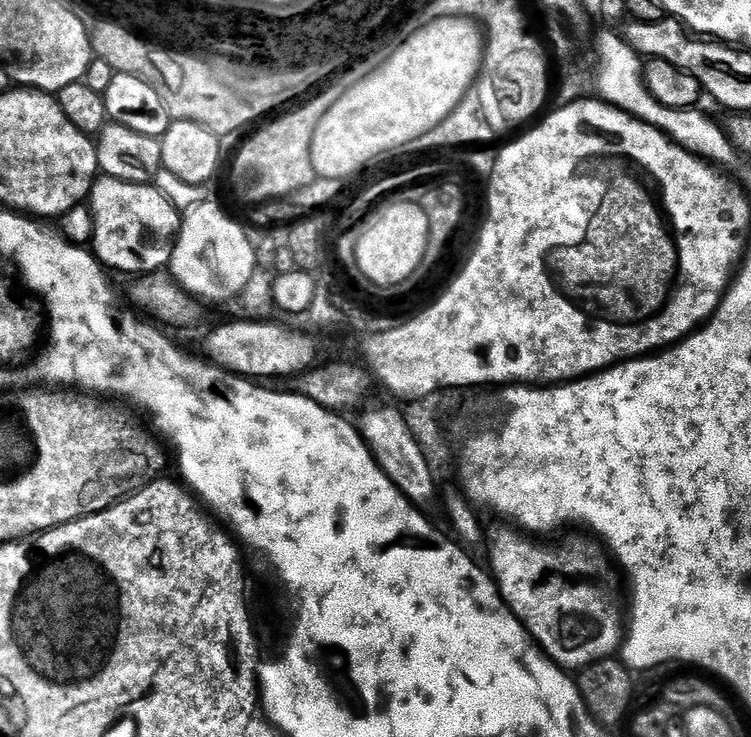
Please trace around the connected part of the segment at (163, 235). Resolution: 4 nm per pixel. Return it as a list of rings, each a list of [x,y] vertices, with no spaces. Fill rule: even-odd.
[[[101,175],[92,185],[90,207],[94,222],[90,248],[105,269],[113,273],[143,274],[171,265],[176,238],[180,235],[182,212],[151,183],[135,184]]]

